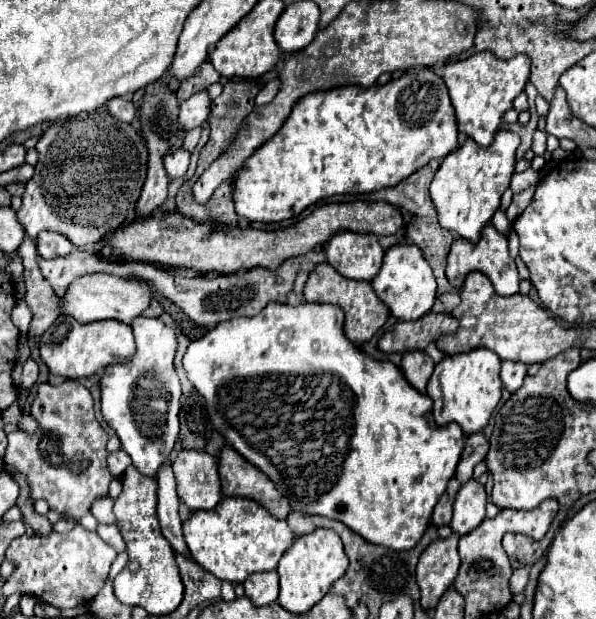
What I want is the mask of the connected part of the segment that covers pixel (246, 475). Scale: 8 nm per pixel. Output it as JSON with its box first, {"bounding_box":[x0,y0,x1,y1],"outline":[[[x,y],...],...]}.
{"bounding_box":[219,446,289,520],"outline":[[[225,446],[221,450],[219,478],[225,496],[243,496],[255,500],[279,520],[285,520],[289,516],[289,500],[281,492],[277,492],[275,484],[269,480],[267,474],[249,464],[231,446]]]}

